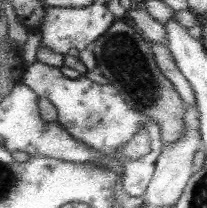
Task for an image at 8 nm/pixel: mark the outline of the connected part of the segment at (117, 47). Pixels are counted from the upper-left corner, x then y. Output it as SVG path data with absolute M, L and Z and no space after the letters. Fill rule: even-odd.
M117 20L114 26L110 27L107 34L102 35L96 43L90 48L96 53L99 68L103 75L115 85L127 98L127 101L133 108L146 112L148 117L160 125L162 129L162 137L164 137L164 145L174 145L184 133L187 131L187 124L184 123L186 118L186 107L183 98L176 91L175 83L162 71L159 66L158 59L152 42L148 40L136 26L128 25L126 22Z

